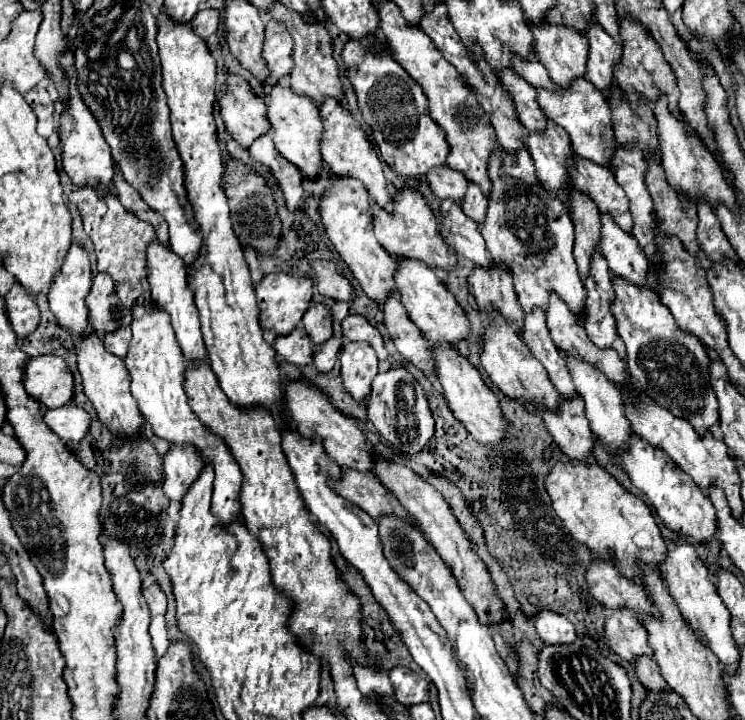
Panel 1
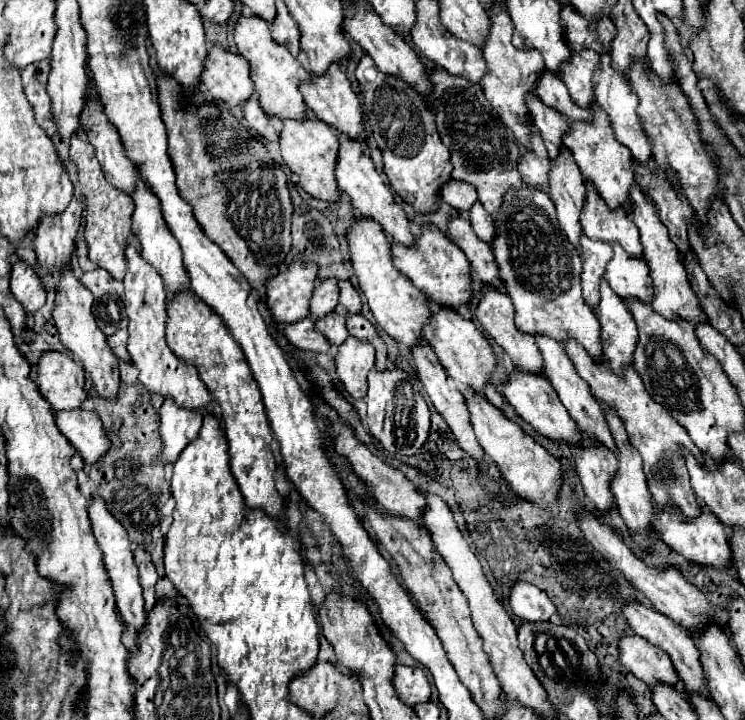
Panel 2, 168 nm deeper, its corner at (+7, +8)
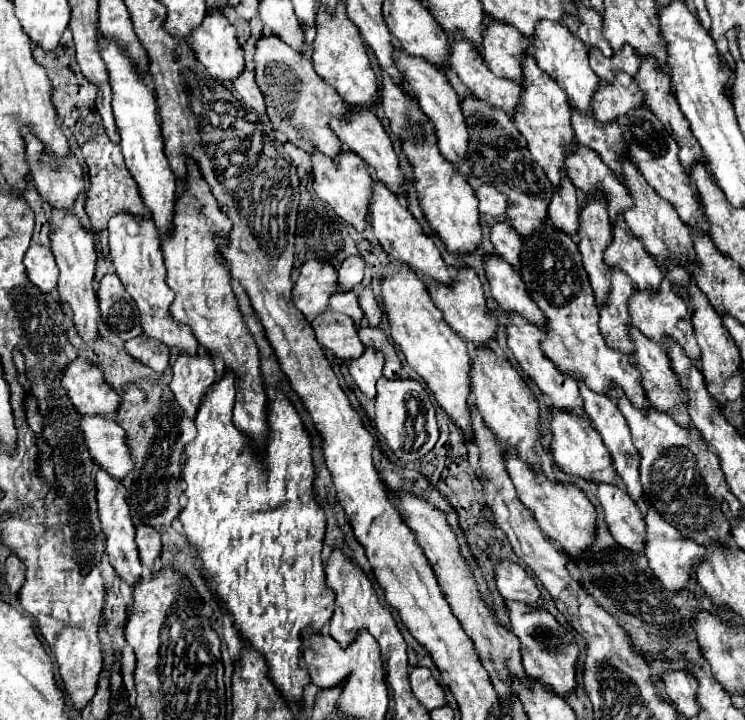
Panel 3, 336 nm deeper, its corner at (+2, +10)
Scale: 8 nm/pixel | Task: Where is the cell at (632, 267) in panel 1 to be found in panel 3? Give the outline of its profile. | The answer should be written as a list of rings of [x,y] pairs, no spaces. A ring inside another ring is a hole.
[[[661,289],[657,293],[643,293],[635,291],[629,299],[629,313],[633,319],[633,325],[645,335],[651,337],[655,343],[663,343],[665,339],[673,339],[681,345],[687,357],[691,357],[691,363],[699,369],[699,345],[695,345],[695,329],[691,329],[691,313],[687,311],[685,303],[679,301],[679,297],[671,289]]]

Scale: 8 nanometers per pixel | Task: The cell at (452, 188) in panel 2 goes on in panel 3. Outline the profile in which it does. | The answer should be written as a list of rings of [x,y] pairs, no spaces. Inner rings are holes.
[[[481,185],[477,189],[477,199],[479,199],[479,209],[485,215],[501,217],[507,213],[507,195],[503,195],[491,185]]]

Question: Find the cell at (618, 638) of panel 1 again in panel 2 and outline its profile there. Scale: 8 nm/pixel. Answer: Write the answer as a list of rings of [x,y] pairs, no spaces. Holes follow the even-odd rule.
[[[634,633],[624,635],[618,643],[618,653],[620,663],[644,683],[654,683],[660,679],[674,685],[678,681],[678,675],[666,651],[654,647],[652,643],[648,643],[648,639],[642,639]]]

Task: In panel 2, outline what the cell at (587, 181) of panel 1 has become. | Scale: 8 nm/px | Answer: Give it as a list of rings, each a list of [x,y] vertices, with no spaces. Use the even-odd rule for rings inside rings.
[[[586,183],[586,199],[580,215],[580,225],[590,239],[620,243],[632,257],[642,257],[638,227],[630,215],[626,215],[626,211],[610,211],[610,207],[598,199],[598,191],[594,191],[590,183]]]

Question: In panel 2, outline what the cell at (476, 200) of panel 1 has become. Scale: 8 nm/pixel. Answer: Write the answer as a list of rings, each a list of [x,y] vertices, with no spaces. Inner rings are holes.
[[[474,203],[468,209],[468,219],[472,223],[474,233],[480,239],[484,239],[486,243],[490,243],[494,239],[494,221],[492,221],[492,215],[482,207],[482,203]]]

